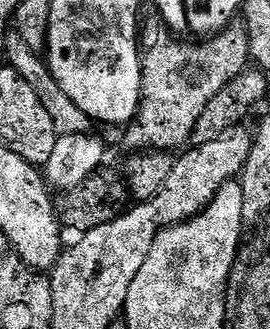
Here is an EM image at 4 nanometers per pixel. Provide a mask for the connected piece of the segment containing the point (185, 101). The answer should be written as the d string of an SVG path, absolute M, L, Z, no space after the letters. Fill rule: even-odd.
M152 16L153 18L146 17L144 19L143 25L139 30L139 49L141 51L141 103L137 109L137 116L133 119L132 122L128 123L127 129L124 131L125 142L130 146L129 150L133 152L138 151L176 151L176 146L184 147L186 143L192 139L193 129L195 124L201 120L203 112L207 108L207 104L211 104L211 100L215 100L215 96L219 96L219 92L225 89L229 83L233 82L241 74L246 73L247 67L250 65L251 59L249 56L249 41L247 40L247 32L245 31L244 25L241 24L230 24L221 31L220 34L208 39L204 44L197 44L197 47L188 46L188 41L178 40L171 33L168 26L161 21L160 17Z

